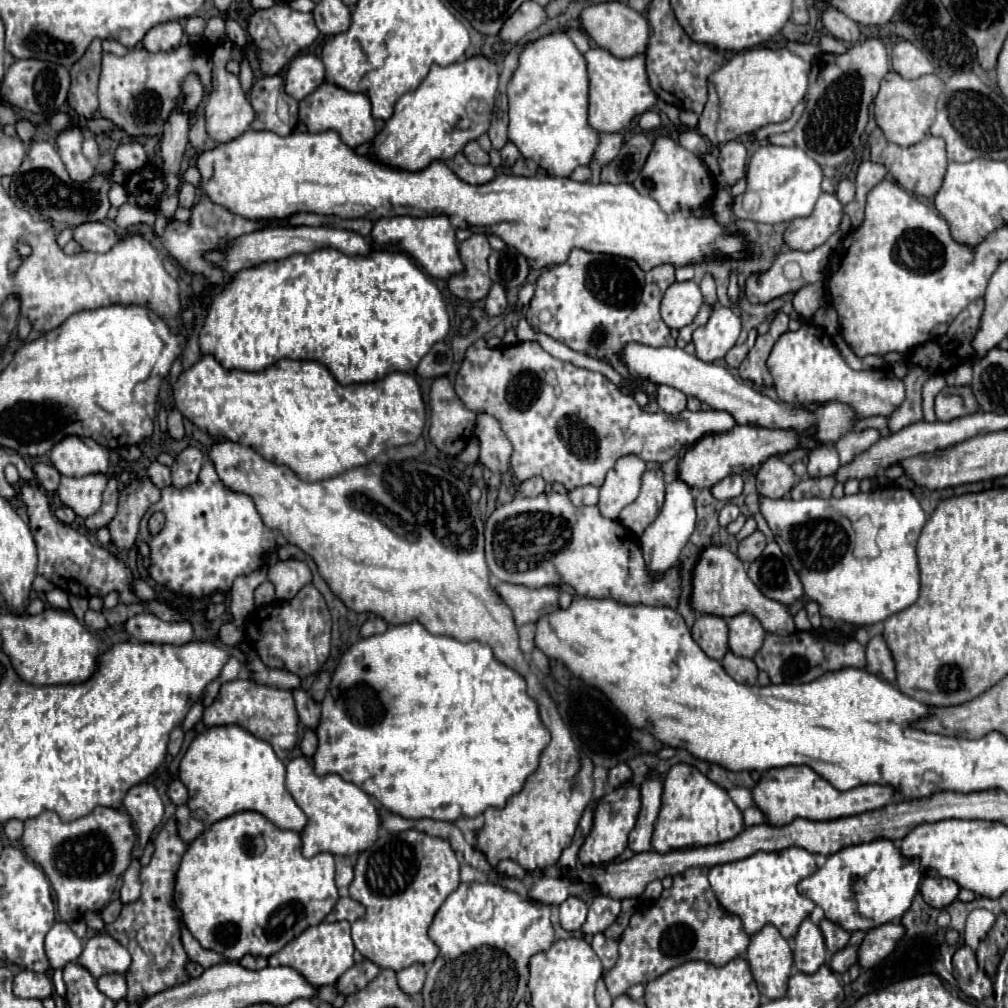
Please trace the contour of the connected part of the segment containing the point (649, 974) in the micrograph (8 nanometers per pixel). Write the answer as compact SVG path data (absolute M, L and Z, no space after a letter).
M686 869L674 877L672 889L662 895L646 909L636 911L630 917L626 931L620 937L620 957L616 965L602 973L606 989L612 997L626 993L632 985L646 985L676 965L686 961L706 961L716 967L746 953L750 937L746 935L740 917L724 911L714 897L708 883L708 869Z

